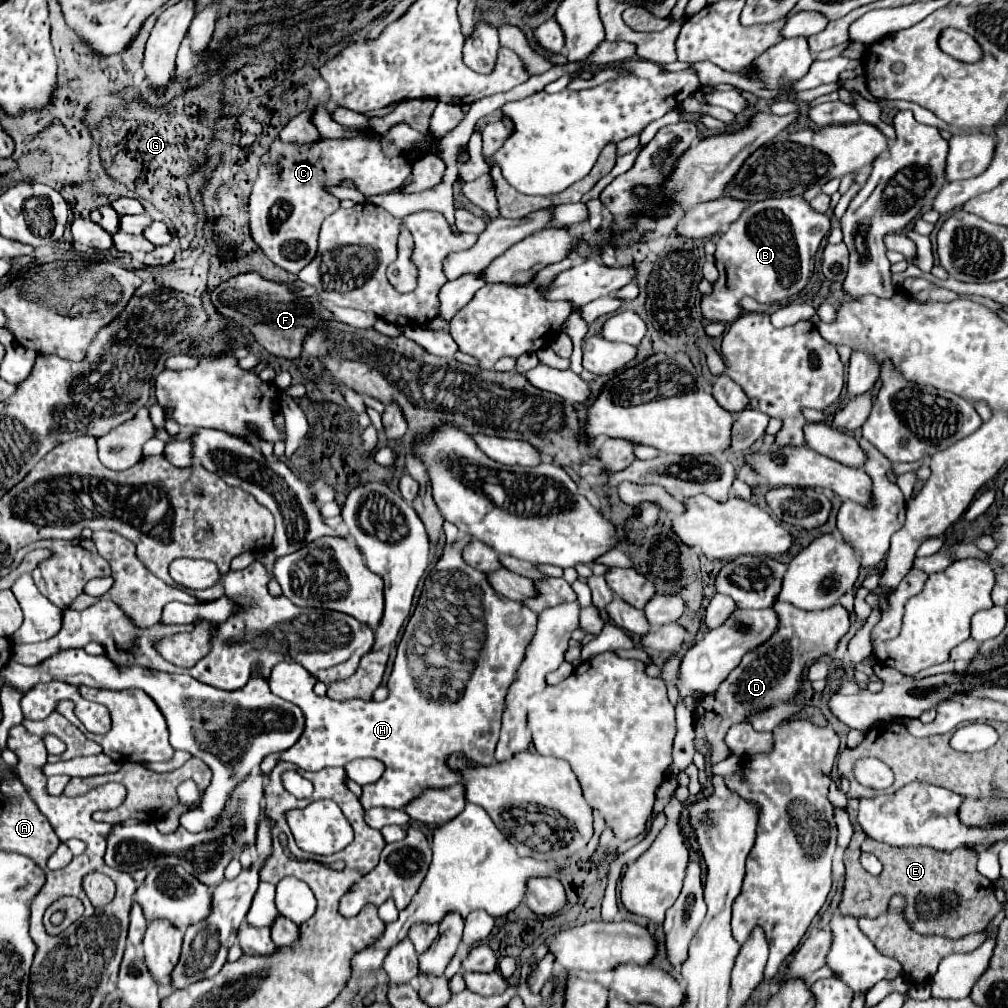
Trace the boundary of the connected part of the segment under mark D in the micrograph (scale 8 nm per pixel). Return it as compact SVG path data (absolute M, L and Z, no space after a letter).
M777 601L773 605L779 625L777 631L759 647L745 653L741 663L729 677L713 691L695 703L695 735L703 735L703 753L709 761L723 761L731 755L723 737L735 723L749 723L753 713L765 711L781 701L791 701L801 691L801 677L805 669L837 649L843 635L849 631L849 613L837 603L831 609L807 613L793 605Z

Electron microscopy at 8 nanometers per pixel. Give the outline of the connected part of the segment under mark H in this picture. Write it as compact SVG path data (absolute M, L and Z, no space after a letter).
M463 535L453 545L445 545L439 561L429 571L415 613L411 615L403 639L397 647L397 659L389 677L389 697L383 703L369 703L363 699L335 701L313 693L315 677L301 665L279 663L271 671L269 687L271 693L299 705L307 717L303 737L285 753L283 761L291 761L301 769L315 771L323 767L345 767L349 761L359 757L373 757L385 765L385 773L377 783L363 787L361 805L403 809L407 803L417 799L425 789L441 789L461 781L461 773L447 767L447 759L453 753L461 753L467 759L467 767L491 765L493 751L499 739L499 721L503 713L503 701L507 685L515 679L515 669L523 659L523 649L531 641L537 625L537 613L499 595L487 581L483 571L473 569L461 557L471 537Z

